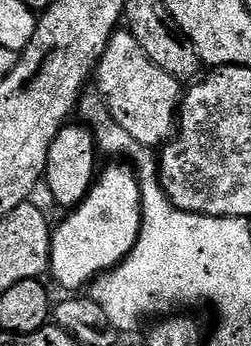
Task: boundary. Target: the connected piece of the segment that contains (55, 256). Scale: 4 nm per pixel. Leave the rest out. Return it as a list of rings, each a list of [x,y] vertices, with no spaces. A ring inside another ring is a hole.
[[[111,162],[100,171],[83,203],[52,231],[50,275],[69,292],[84,289],[102,272],[119,265],[133,248],[142,226],[142,194],[136,171],[125,162]]]

